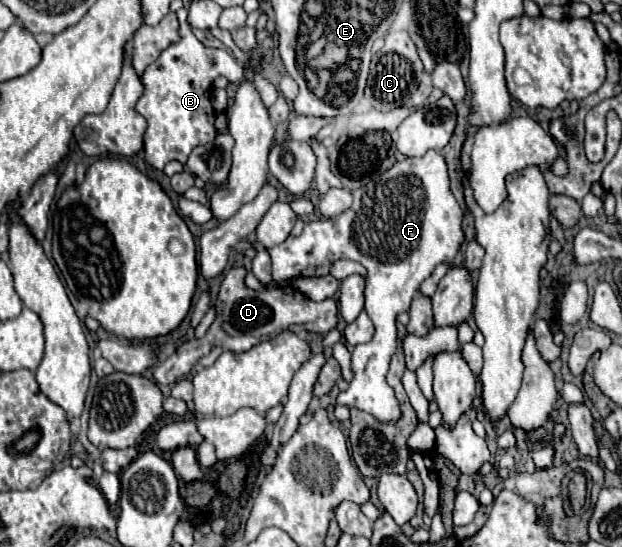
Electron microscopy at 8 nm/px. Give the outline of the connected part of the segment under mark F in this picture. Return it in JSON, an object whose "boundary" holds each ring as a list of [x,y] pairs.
{"boundary":[[[429,150],[421,158],[401,158],[393,168],[389,168],[377,180],[371,180],[363,188],[353,192],[353,204],[349,210],[333,220],[311,220],[305,224],[299,236],[289,236],[283,244],[267,248],[273,262],[273,280],[285,282],[299,276],[325,276],[337,260],[355,260],[363,264],[369,272],[365,284],[365,310],[375,324],[375,336],[367,344],[357,344],[353,348],[353,370],[355,378],[347,392],[339,392],[337,404],[355,406],[383,424],[395,424],[401,416],[395,392],[385,382],[385,374],[391,356],[397,350],[397,328],[395,318],[399,312],[409,310],[413,296],[419,292],[419,284],[431,276],[439,264],[451,264],[461,242],[463,242],[463,210],[449,190],[449,174],[443,156]]]}

